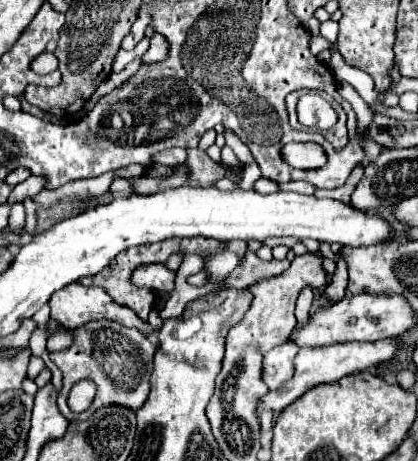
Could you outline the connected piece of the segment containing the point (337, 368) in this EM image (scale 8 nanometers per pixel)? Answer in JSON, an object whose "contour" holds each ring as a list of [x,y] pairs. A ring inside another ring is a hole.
{"contour":[[[398,337],[374,341],[374,343],[336,343],[336,345],[324,345],[324,347],[302,347],[294,359],[294,365],[296,365],[294,377],[288,383],[284,383],[280,389],[266,393],[260,399],[258,411],[260,409],[272,409],[272,411],[280,413],[282,409],[286,409],[292,401],[296,401],[300,395],[304,395],[312,387],[322,385],[322,383],[334,383],[334,381],[338,381],[350,373],[366,371],[366,369],[376,367],[384,361],[390,361],[400,349],[402,349],[402,341]]]}

